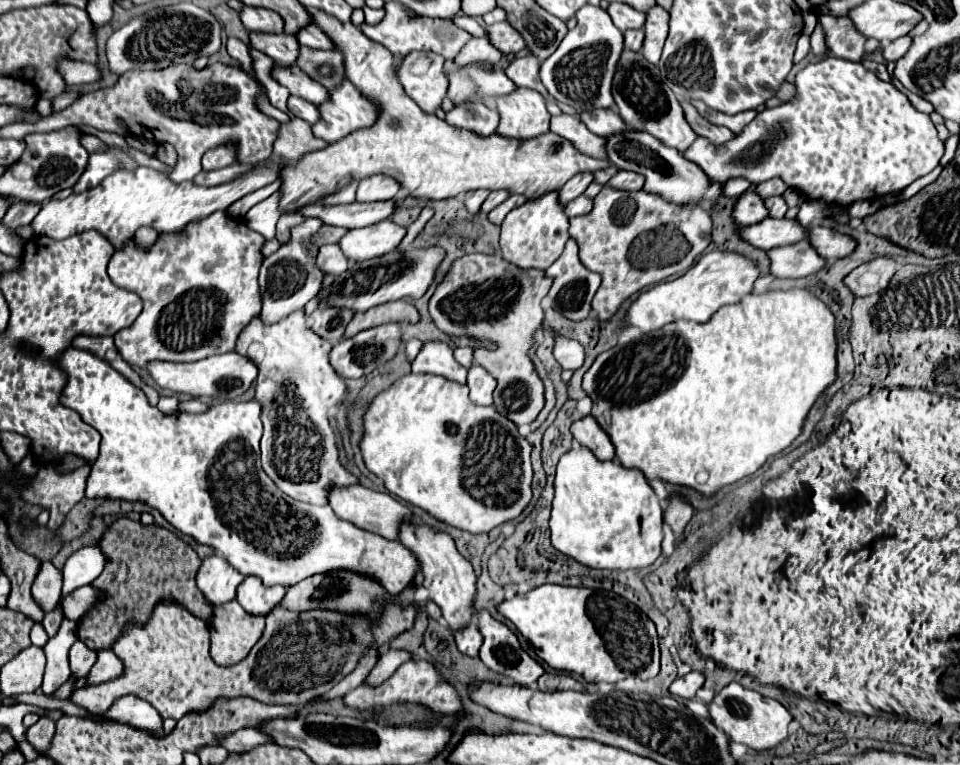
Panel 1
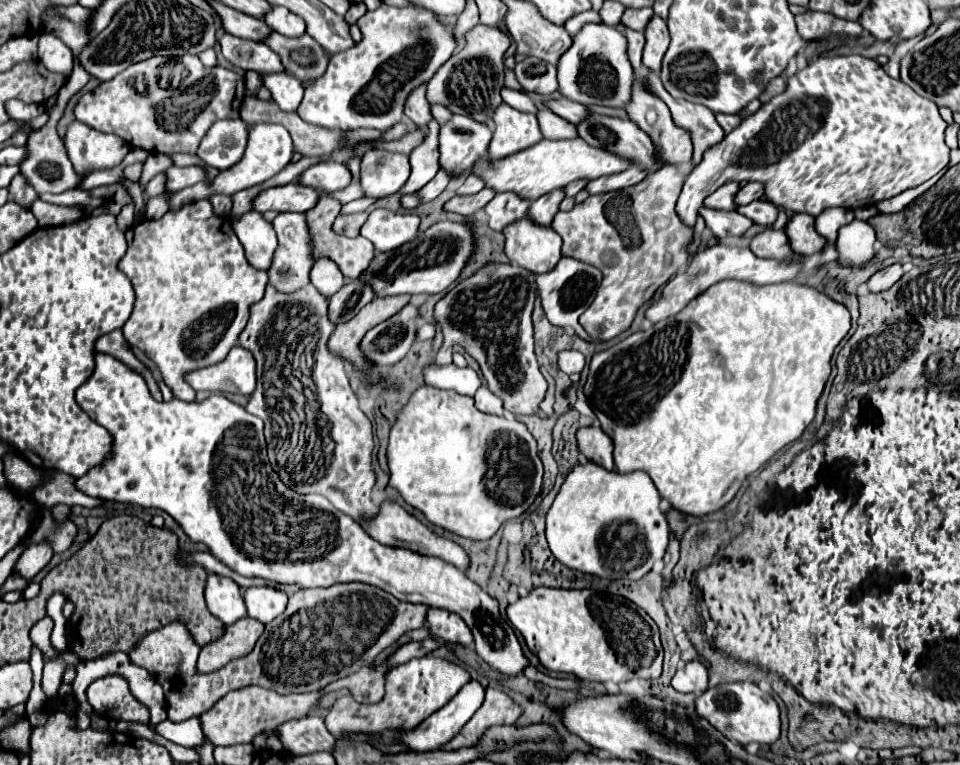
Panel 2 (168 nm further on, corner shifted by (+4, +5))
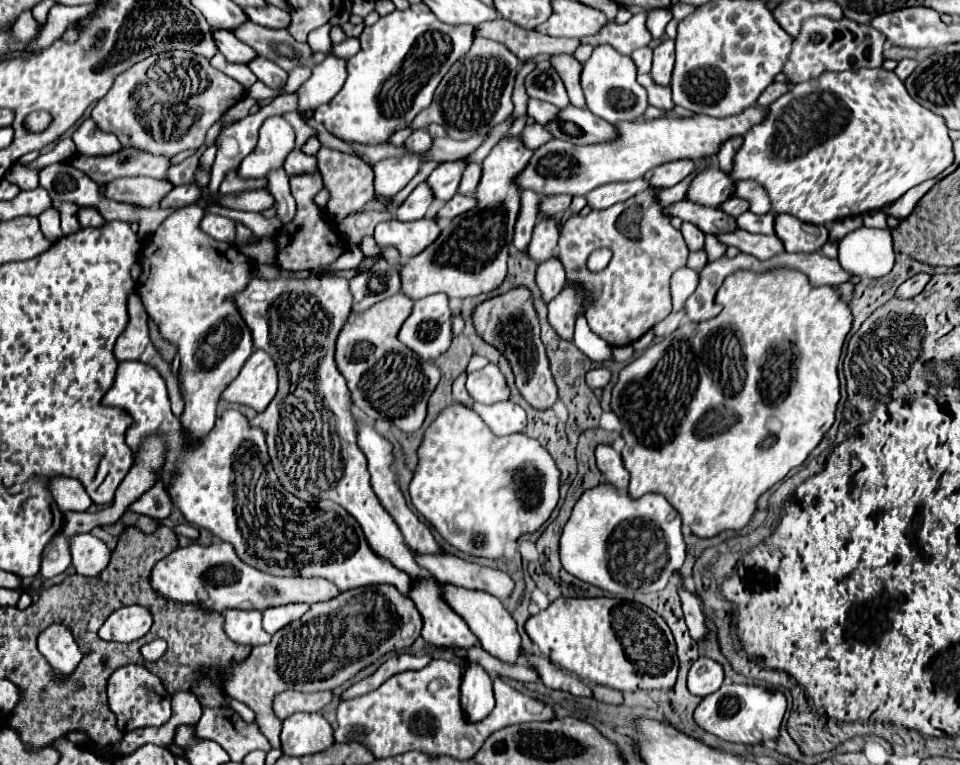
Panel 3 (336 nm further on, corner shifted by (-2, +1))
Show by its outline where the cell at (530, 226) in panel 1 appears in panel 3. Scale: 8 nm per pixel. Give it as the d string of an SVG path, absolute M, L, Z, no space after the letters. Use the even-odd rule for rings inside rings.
M550 258L550 262L542 262L542 266L538 266L538 270L536 270L536 284L542 292L544 304L554 300L566 284L566 274L562 270L562 262L558 258Z

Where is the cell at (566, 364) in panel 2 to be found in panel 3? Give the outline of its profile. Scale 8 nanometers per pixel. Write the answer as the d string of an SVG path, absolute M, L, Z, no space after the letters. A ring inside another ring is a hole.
M596 368L586 374L586 382L590 388L604 388L612 380L612 372L608 368Z

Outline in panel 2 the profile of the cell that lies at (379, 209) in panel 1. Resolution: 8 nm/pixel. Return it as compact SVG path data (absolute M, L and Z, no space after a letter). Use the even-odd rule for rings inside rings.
M286 184L286 186L276 186L264 190L256 200L254 200L254 210L256 212L266 212L266 210L276 210L276 212L302 212L306 214L318 204L320 192L312 190L302 184Z

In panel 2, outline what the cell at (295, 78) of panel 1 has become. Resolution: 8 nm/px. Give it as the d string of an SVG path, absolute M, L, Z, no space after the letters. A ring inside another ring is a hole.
M224 34L220 36L220 46L222 46L224 58L242 70L254 70L262 76L286 72L280 56L274 50L270 50L266 44L248 42L248 40L240 40L236 36Z

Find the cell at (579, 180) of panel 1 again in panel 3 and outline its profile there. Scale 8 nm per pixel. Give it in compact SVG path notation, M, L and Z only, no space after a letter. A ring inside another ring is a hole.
M540 218L534 228L532 242L528 246L528 256L536 264L542 264L556 254L556 244L558 244L556 222L558 222L558 218Z

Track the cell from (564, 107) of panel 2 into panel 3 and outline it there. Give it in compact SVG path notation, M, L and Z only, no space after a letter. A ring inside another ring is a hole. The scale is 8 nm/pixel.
M528 100L528 116L534 118L538 124L550 122L550 118L554 118L554 114L558 114L556 106L550 106L542 100Z

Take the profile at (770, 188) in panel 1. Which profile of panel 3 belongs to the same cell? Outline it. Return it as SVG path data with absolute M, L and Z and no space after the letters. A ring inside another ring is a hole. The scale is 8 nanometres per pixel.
M730 196L726 202L720 204L720 210L726 212L728 216L736 218L736 216L740 216L740 214L744 214L748 210L748 202L742 200L742 198L738 198L738 196Z

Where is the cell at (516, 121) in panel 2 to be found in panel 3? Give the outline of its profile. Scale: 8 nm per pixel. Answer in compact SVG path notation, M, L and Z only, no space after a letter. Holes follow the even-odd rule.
M520 138L500 140L490 150L482 162L482 176L474 192L474 198L478 200L476 208L452 220L434 244L430 244L422 254L410 258L408 264L400 268L402 292L406 296L418 300L444 292L450 298L468 298L488 294L504 282L508 250L520 212L520 188L514 180L526 168L530 156L532 150L526 150Z

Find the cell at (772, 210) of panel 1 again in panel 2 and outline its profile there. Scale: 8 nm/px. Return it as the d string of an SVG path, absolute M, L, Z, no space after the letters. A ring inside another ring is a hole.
M756 200L746 206L740 206L738 212L752 218L754 224L774 224L774 220L778 216L778 208L766 200Z

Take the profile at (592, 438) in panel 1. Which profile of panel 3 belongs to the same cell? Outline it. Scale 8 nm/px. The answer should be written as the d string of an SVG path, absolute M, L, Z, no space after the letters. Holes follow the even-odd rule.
M598 446L596 462L608 484L612 484L620 492L628 488L628 470L624 468L620 454L612 446Z

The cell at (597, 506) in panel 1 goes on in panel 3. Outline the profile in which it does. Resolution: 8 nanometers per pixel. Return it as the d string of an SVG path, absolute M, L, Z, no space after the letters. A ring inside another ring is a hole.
M600 484L586 490L576 502L560 538L560 558L572 576L606 592L660 592L686 560L680 514L662 494L646 494L634 500L610 484Z

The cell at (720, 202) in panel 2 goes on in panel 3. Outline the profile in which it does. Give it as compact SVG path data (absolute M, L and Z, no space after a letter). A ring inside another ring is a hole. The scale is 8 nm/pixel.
M712 160L692 178L686 198L692 202L700 202L702 206L718 208L718 202L724 202L726 198L730 198L730 194L734 194L734 182Z

